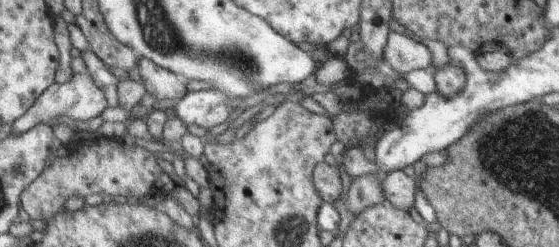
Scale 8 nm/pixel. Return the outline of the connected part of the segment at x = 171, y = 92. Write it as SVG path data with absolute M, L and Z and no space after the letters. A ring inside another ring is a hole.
M140 58L138 60L137 72L143 86L156 100L182 99L186 93L186 86L173 71L165 70L164 67L157 66L157 63L149 59Z

